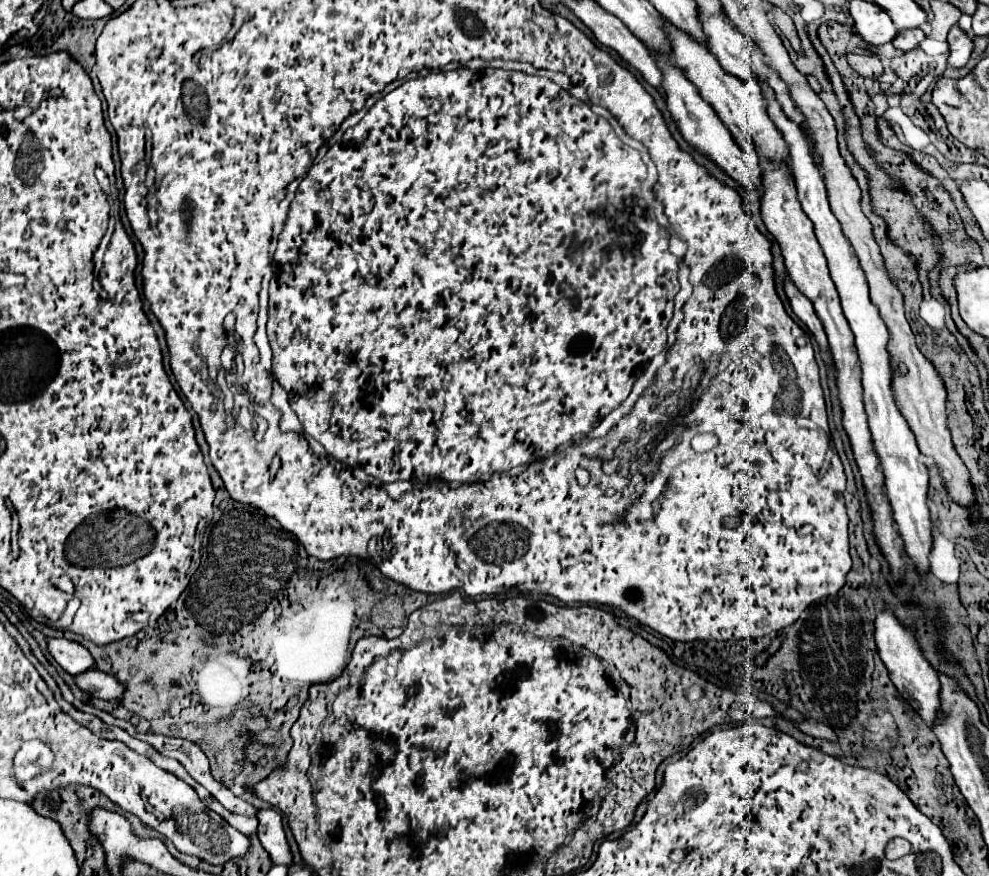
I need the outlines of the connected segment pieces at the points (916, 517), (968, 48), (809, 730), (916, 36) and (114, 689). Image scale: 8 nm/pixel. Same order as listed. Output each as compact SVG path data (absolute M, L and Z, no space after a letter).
M759 83L765 103L767 103L767 113L771 117L771 121L775 123L775 127L779 129L781 137L787 141L789 147L789 163L791 163L791 171L795 177L795 185L797 185L797 193L799 193L799 203L803 207L803 211L807 213L807 217L813 221L815 225L815 235L823 247L823 253L827 257L829 263L829 271L831 277L837 285L839 297L841 297L841 307L843 313L849 321L851 331L855 333L855 347L859 351L859 361L861 361L861 369L863 369L863 403L865 403L865 413L867 413L867 421L869 421L869 429L873 435L873 445L875 445L875 453L881 461L883 467L883 475L885 475L885 491L889 497L889 503L893 507L893 519L897 523L899 535L905 543L905 551L907 555L915 561L917 569L921 573L925 573L929 569L929 549L931 549L931 519L929 519L929 507L927 507L927 467L921 463L921 453L915 441L913 431L909 429L905 417L899 413L893 395L891 395L891 361L889 361L889 353L887 353L887 327L879 317L877 307L871 303L869 299L869 287L867 287L867 279L863 269L859 267L859 259L851 247L851 243L845 239L839 221L835 219L835 215L829 209L827 203L827 191L825 191L825 183L823 177L813 161L813 155L809 151L809 143L807 143L807 135L801 131L801 127L791 121L781 103L777 101L777 97L773 95L773 89L767 83Z
M955 23L953 27L951 27L951 31L949 31L949 45L951 45L951 53L949 53L949 65L953 65L953 67L963 67L967 61L969 61L969 57L971 57L971 51L973 51L973 37L967 33L967 31L963 31L961 27L959 27L959 23Z
M803 721L803 723L797 723L797 727L807 733L807 735L813 735L813 737L819 737L819 739L825 739L825 741L837 741L837 733L823 725L823 723L817 723L817 721Z
M907 29L907 31L899 31L897 39L893 39L893 45L901 51L911 51L919 47L923 39L925 39L925 33L921 29Z
M87 669L81 675L73 675L73 679L81 691L87 691L99 699L109 699L109 701L121 699L125 691L123 683L119 683L113 675L107 675L99 669Z

